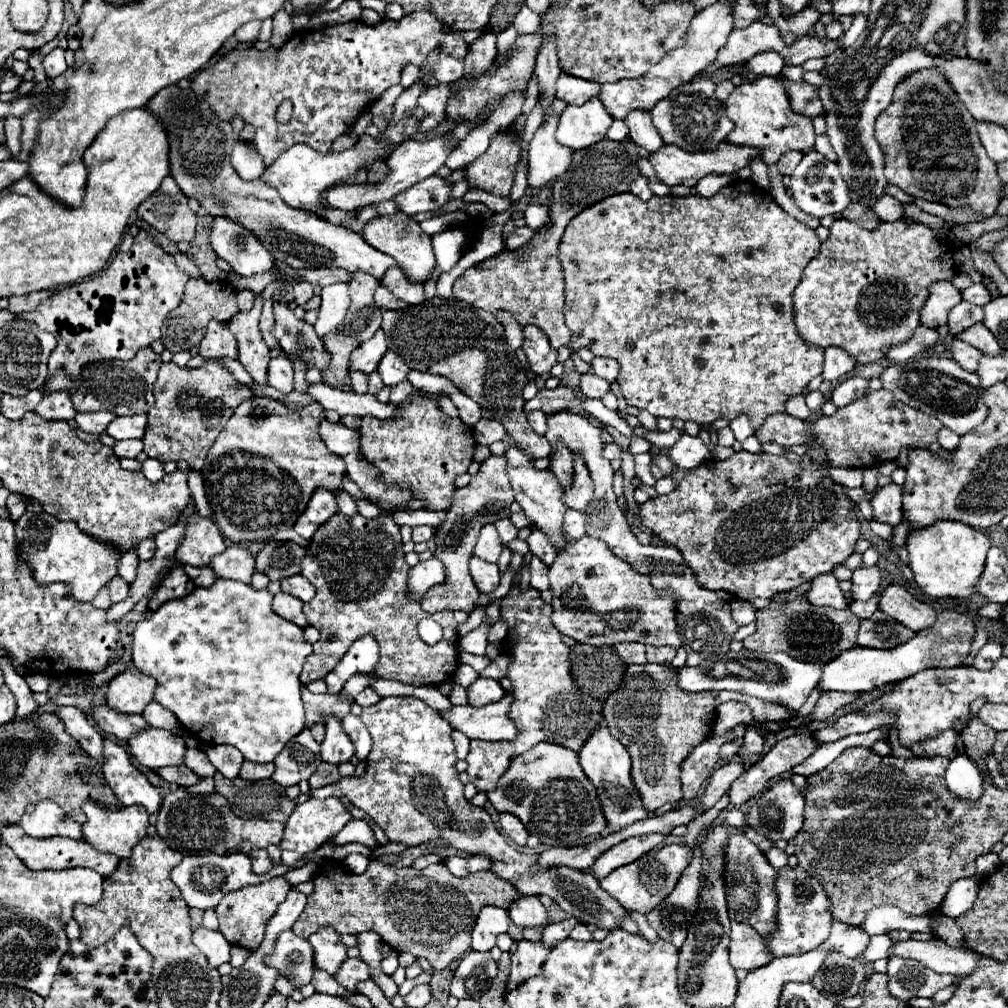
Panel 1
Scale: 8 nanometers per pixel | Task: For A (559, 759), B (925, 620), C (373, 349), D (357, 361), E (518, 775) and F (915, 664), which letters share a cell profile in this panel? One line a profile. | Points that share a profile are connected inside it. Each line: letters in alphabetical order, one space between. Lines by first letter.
A E
B
C D
F

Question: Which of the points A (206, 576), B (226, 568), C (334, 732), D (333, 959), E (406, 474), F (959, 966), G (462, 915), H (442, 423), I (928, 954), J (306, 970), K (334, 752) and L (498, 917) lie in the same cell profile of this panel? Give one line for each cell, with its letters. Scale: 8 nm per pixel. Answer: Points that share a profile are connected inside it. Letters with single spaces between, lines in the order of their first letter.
A
B
C K
D
E H
F I
G
J
L

